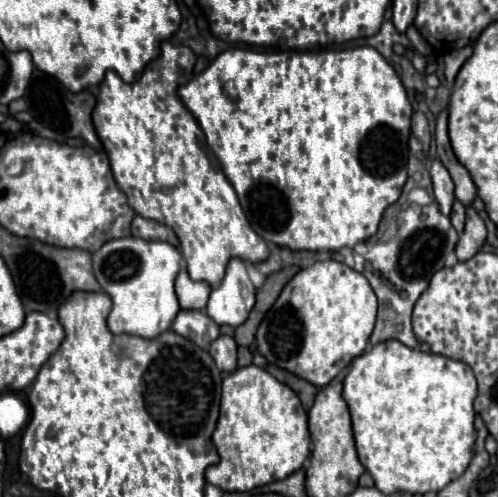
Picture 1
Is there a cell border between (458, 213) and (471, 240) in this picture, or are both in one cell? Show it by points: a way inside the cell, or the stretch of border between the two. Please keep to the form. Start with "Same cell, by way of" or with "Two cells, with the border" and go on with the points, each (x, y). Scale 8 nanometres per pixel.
Two cells, with the border (459, 236), (462, 236), (462, 233), (464, 232), (466, 220), (465, 206)

